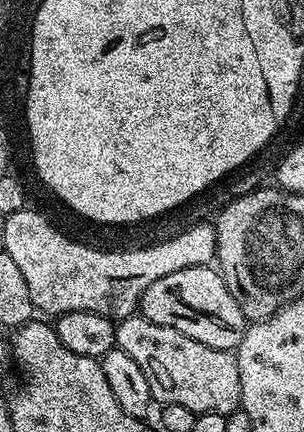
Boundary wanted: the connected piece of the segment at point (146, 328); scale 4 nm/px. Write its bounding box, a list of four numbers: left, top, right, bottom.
[116,315,241,413]

